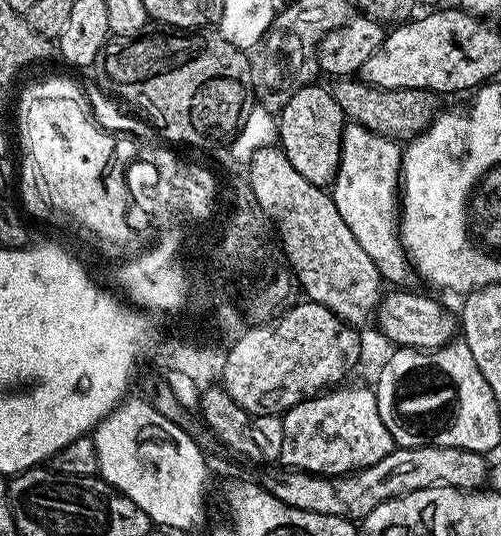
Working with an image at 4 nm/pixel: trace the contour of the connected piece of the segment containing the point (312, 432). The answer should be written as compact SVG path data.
M345 386L303 399L281 415L283 449L280 462L286 468L324 473L329 477L343 476L354 469L375 465L394 449L393 438L383 425L383 417L379 417L376 390L372 386Z

